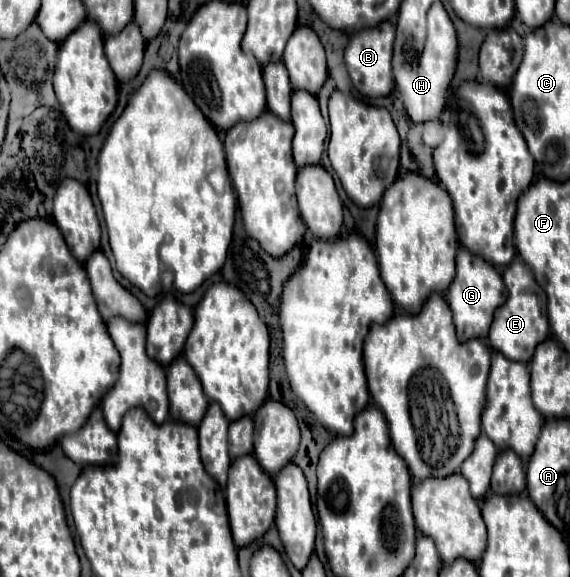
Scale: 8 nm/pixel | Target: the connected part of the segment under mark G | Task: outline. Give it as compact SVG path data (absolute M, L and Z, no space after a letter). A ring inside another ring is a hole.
M463 246L457 252L455 268L457 268L457 272L455 272L455 278L453 278L451 286L445 292L445 300L449 302L449 306L453 310L453 322L457 326L459 340L485 338L487 332L489 332L495 308L499 308L503 304L503 300L507 298L501 274L493 264L489 264L481 256L471 254Z

